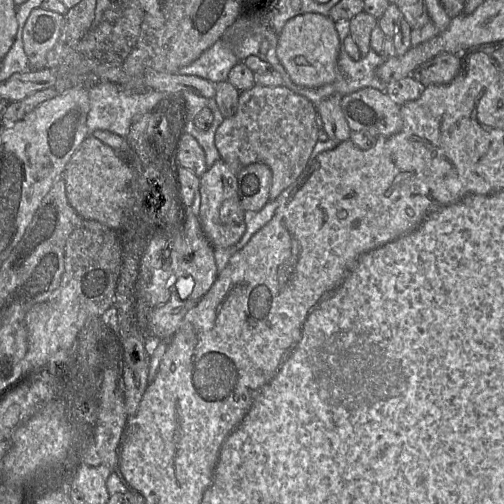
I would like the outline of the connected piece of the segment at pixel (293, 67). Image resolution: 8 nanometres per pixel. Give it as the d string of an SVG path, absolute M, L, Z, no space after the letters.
M319 13L299 14L289 19L278 35L276 54L292 81L306 88L333 83L339 77L341 41L335 22Z

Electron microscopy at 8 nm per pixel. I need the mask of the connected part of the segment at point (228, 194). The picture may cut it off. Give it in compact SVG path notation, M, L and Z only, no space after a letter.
M217 160L200 176L200 208L198 219L202 230L214 248L228 248L240 241L246 231L245 211L238 197L236 175L222 160Z

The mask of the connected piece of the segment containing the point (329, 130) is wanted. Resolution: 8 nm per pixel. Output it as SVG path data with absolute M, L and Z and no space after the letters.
M333 94L316 106L320 127L330 139L337 143L349 140L351 134L351 129L341 108L341 98L341 94Z

